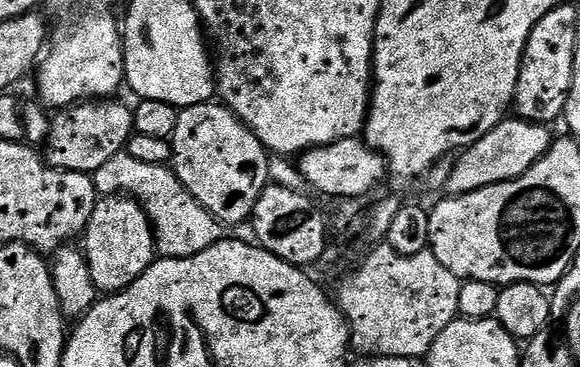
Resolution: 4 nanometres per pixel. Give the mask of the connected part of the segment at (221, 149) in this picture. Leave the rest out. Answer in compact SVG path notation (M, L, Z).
M212 101L182 108L170 141L175 176L191 196L224 225L248 222L257 197L272 178L269 152L255 132L222 102Z

